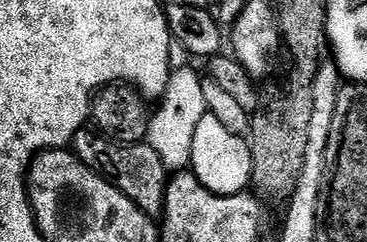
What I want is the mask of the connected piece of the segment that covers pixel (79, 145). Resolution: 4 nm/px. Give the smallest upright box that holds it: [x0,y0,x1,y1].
[72,127,168,218]

